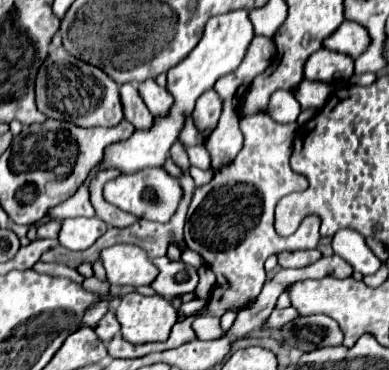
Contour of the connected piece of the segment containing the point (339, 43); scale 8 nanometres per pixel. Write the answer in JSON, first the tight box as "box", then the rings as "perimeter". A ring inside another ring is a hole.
{"box":[324,21,368,59],"perimeter":[[[344,21],[336,33],[324,39],[324,47],[356,59],[368,47],[368,31],[352,21]]]}

